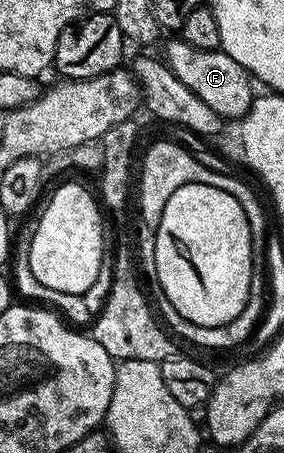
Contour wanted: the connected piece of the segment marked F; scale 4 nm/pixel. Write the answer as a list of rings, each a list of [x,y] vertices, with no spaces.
[[[175,38],[167,44],[165,62],[171,67],[171,73],[181,82],[185,82],[185,86],[189,86],[189,90],[193,90],[193,94],[197,94],[197,98],[207,103],[224,121],[242,121],[243,115],[251,109],[257,95],[253,77],[219,48],[197,50],[197,46],[189,46],[182,38]]]

